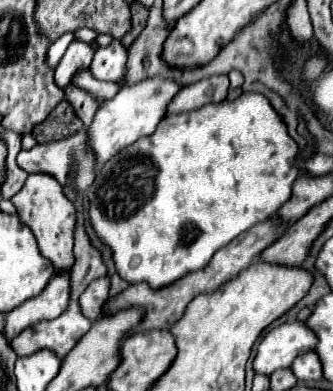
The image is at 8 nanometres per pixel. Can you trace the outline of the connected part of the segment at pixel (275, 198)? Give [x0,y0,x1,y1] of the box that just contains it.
[86,93,298,289]

